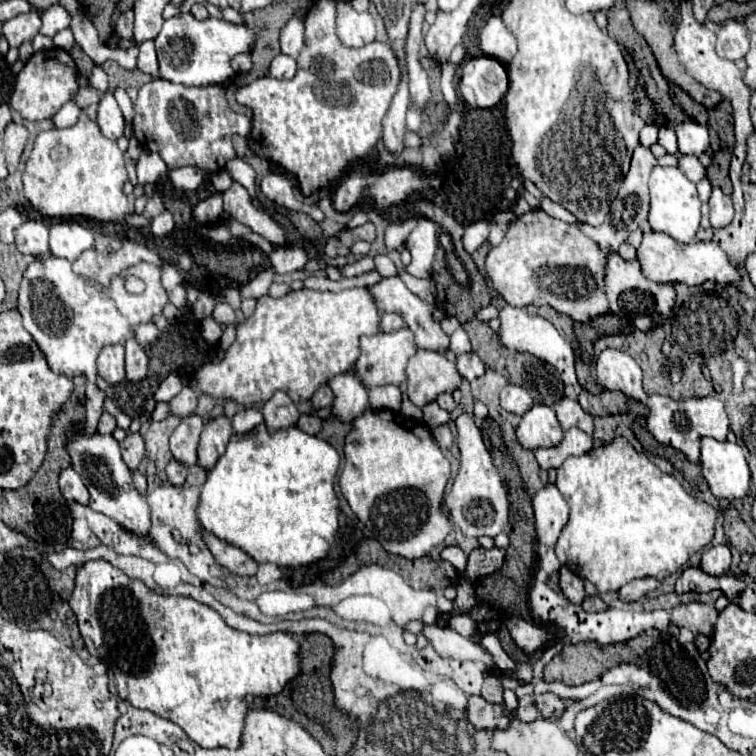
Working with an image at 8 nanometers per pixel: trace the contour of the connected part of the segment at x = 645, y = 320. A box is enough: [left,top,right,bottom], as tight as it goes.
[604,251,674,331]

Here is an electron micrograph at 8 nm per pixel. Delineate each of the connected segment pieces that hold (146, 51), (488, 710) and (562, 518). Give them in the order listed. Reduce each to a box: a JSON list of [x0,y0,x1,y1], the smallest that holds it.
[[138,41,158,79],[466,695,510,729],[532,485,570,545]]

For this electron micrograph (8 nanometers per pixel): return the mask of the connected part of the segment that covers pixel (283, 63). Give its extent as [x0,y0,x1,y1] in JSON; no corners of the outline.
[270,55,296,79]

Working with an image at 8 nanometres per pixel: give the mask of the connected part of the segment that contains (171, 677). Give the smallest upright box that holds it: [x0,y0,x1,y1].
[70,561,300,749]

